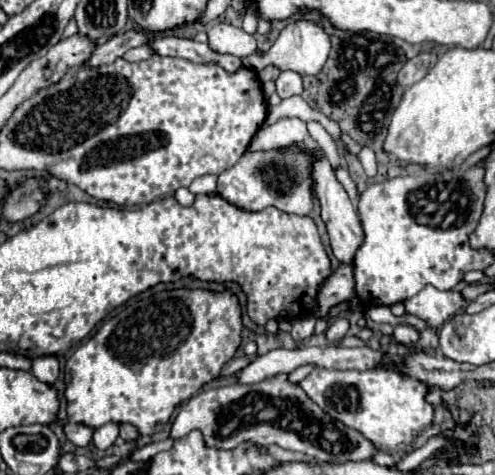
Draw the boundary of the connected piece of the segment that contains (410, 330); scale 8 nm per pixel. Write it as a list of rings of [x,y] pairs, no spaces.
[[[397,325],[393,337],[395,337],[399,343],[403,343],[403,345],[413,347],[413,345],[417,345],[417,341],[419,341],[419,331],[417,331],[415,327],[411,327],[411,325]]]

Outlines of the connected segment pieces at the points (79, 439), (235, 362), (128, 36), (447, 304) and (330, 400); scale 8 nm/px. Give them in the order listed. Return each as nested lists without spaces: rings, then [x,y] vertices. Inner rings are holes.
[[[65,423],[63,425],[63,431],[65,431],[65,435],[67,435],[67,439],[71,441],[71,443],[75,443],[77,447],[85,447],[89,441],[91,441],[91,433],[93,433],[93,429],[91,427],[87,427],[87,425],[81,425],[81,423]]]
[[[255,354],[251,356],[243,355],[242,357],[234,357],[231,359],[231,361],[229,361],[229,363],[227,363],[227,365],[225,365],[225,367],[223,367],[220,373],[220,377],[227,378],[234,375],[237,373],[237,371],[240,371],[249,363],[251,363],[256,358],[256,356],[257,355]]]
[[[139,31],[119,33],[119,37],[111,37],[111,41],[97,45],[95,51],[91,53],[91,57],[83,65],[85,67],[101,67],[101,65],[113,63],[115,59],[123,57],[123,53],[129,51],[131,47],[139,47],[145,43],[147,43],[147,33],[139,33]]]
[[[427,285],[415,297],[405,301],[407,313],[421,317],[429,327],[441,327],[447,319],[457,315],[465,305],[467,301],[459,291],[455,289],[439,291],[433,285]]]
[[[313,369],[299,387],[327,415],[361,431],[369,441],[379,445],[379,451],[405,451],[413,437],[433,419],[433,407],[425,401],[427,385],[411,377],[401,377],[393,371],[329,371]]]

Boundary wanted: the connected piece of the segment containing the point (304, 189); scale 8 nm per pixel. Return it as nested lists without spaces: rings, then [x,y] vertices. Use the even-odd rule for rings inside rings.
[[[279,149],[271,153],[245,153],[231,169],[223,171],[217,181],[217,193],[245,209],[245,211],[261,211],[269,205],[295,215],[309,215],[313,207],[313,193],[311,193],[311,161],[303,157],[303,153],[295,153],[295,149]],[[281,177],[285,181],[281,181]],[[277,183],[277,185],[271,185]]]

